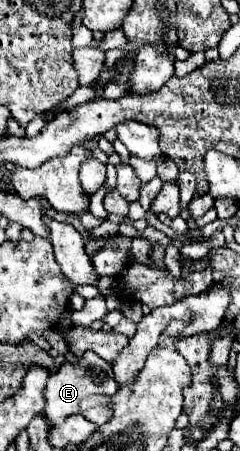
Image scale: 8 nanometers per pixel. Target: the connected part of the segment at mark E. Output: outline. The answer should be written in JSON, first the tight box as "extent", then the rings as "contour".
{"extent":[45,351,117,425],"contour":[[[85,351],[79,363],[63,363],[51,377],[47,379],[45,387],[45,397],[47,397],[47,421],[51,425],[63,423],[69,415],[83,415],[85,419],[103,425],[107,419],[111,419],[111,407],[107,405],[97,405],[91,403],[91,397],[95,395],[115,395],[117,393],[117,383],[113,379],[111,365],[105,363],[97,353]]]}

